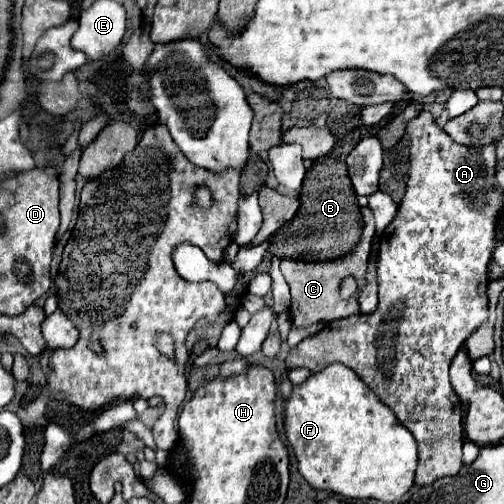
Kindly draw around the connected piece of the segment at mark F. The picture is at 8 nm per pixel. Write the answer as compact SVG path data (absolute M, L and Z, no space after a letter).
M332 363L326 369L312 373L304 383L294 385L292 395L284 403L282 417L286 441L296 455L298 471L312 489L336 493L348 499L376 499L392 503L414 485L418 451L412 433L396 421L390 407L386 407L350 367Z

